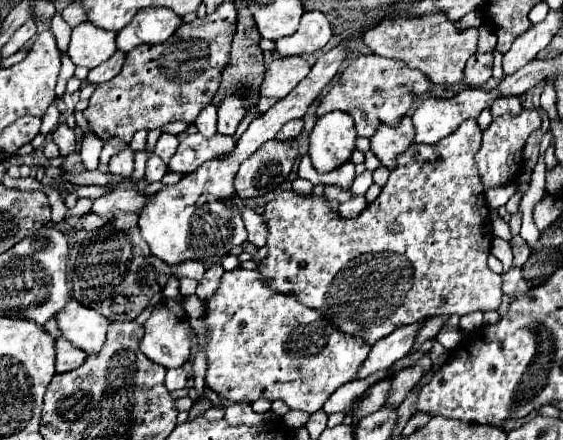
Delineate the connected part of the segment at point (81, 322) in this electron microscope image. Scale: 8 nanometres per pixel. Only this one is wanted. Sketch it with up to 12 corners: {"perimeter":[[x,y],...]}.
{"perimeter":[[76,300],[58,312],[58,326],[88,354],[102,350],[108,324]]}

